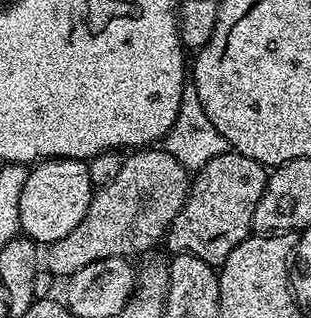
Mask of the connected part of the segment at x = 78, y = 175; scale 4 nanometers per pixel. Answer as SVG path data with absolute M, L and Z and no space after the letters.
M50 158L32 165L20 197L21 232L30 240L36 240L38 245L54 244L83 222L83 214L87 214L87 206L91 206L94 191L86 161Z

